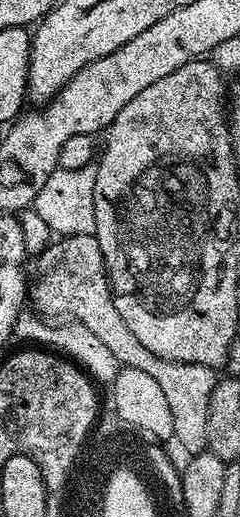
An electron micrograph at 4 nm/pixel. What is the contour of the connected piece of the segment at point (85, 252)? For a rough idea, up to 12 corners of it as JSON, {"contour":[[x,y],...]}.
{"contour":[[93,234],[59,237],[28,298],[69,316],[122,366],[148,372],[172,411],[173,441],[206,450],[219,375],[144,348],[116,312]]}

